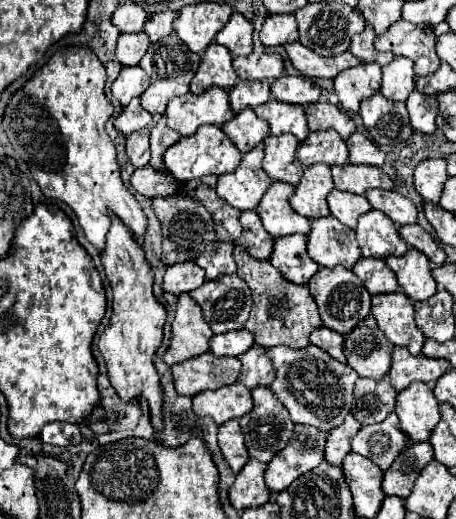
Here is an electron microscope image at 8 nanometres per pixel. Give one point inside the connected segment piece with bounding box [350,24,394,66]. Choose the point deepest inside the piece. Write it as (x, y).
(362, 46)

